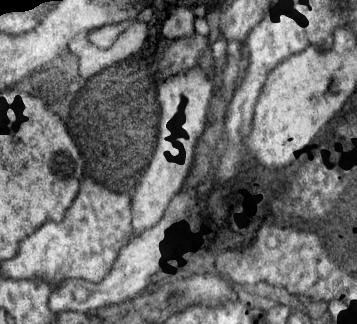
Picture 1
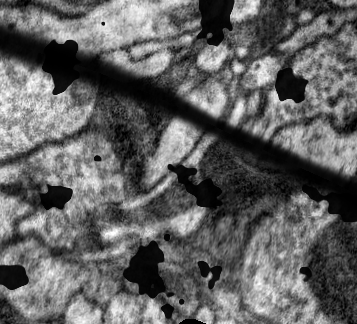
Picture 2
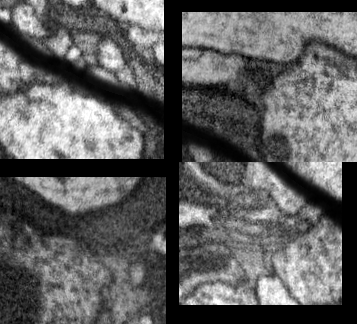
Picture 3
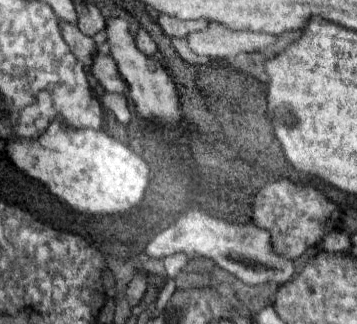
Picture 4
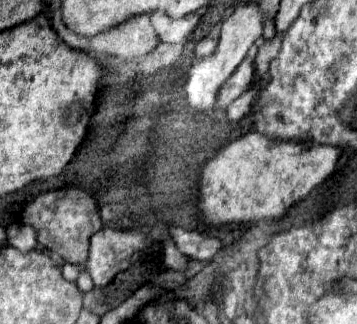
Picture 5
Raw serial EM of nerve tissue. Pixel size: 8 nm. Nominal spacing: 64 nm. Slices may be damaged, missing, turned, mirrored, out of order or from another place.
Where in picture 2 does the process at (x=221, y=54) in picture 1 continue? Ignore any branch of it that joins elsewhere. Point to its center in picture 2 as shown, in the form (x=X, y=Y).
(x=237, y=112)

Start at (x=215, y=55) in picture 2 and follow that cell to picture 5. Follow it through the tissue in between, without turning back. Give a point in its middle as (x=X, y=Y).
(x=206, y=47)

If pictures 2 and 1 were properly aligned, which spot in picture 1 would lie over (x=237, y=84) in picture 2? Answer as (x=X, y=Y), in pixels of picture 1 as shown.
(x=210, y=50)

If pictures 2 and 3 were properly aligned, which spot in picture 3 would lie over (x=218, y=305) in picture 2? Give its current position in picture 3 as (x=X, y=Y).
(x=134, y=318)

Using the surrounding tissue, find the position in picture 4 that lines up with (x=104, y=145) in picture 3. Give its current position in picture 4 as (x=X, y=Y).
(x=105, y=169)

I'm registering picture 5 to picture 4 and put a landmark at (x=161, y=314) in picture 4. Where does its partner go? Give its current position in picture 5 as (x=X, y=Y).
(x=195, y=314)

